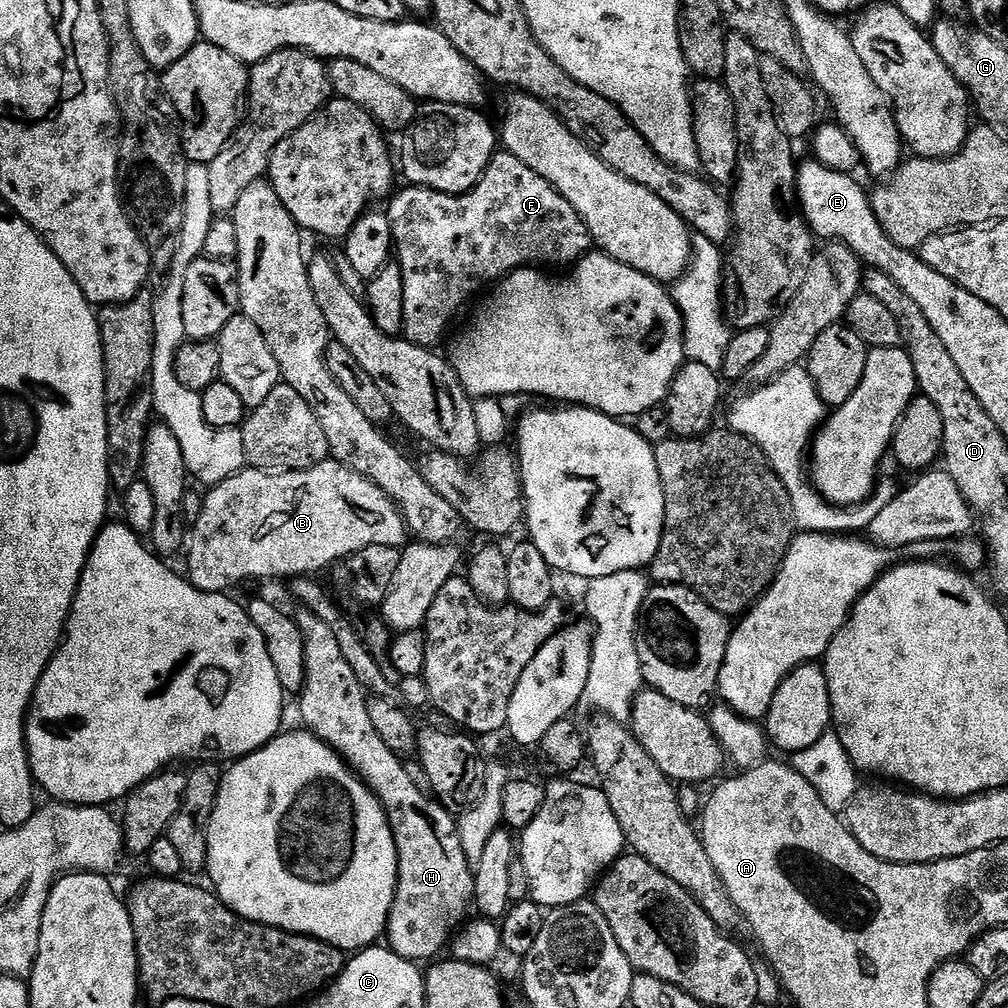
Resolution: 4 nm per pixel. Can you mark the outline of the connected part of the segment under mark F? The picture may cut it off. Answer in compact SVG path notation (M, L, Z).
M503 150L494 153L480 181L460 196L423 186L405 189L405 192L395 193L386 211L388 221L392 223L394 256L404 278L402 336L414 346L439 349L452 319L467 306L468 299L478 295L488 283L503 280L516 268L548 266L544 264L572 266L594 248L590 230L586 222L582 222L578 210L574 210L574 206L570 206L570 202L566 202L566 198L542 178L542 174L530 170L526 162Z

